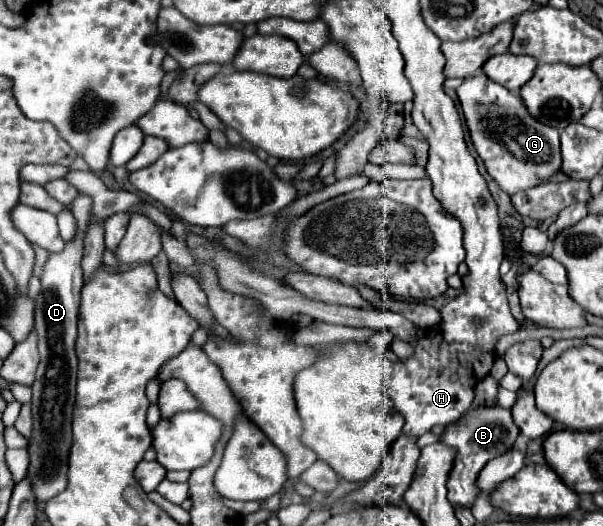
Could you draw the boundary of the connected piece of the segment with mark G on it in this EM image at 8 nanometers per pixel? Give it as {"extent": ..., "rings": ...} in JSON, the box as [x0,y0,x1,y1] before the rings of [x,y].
{"extent":[456,72,560,194],"rings":[[[484,72],[466,78],[456,88],[462,114],[472,138],[472,144],[482,158],[488,174],[506,192],[514,194],[530,186],[538,186],[560,170],[560,136],[552,126],[536,120],[524,106],[520,94],[512,94]]]}

